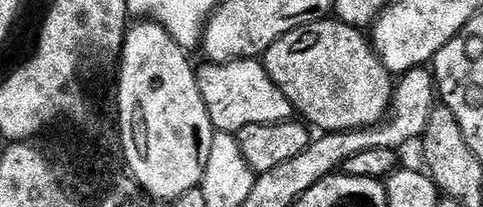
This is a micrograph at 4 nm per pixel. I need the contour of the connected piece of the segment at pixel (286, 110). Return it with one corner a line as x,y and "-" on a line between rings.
259,60
230,61
227,63
212,63
209,69
199,74
200,90
204,93
208,103
208,110
212,115
212,124
221,133
239,134
242,127
251,125
277,125
283,121
293,120
294,106
292,100
284,94
276,85
274,79
270,79
268,70

